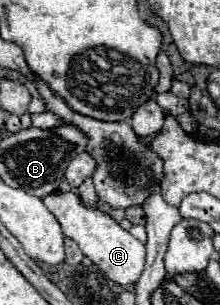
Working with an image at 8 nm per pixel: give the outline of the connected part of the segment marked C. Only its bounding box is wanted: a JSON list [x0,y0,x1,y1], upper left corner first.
[44,192,146,286]

